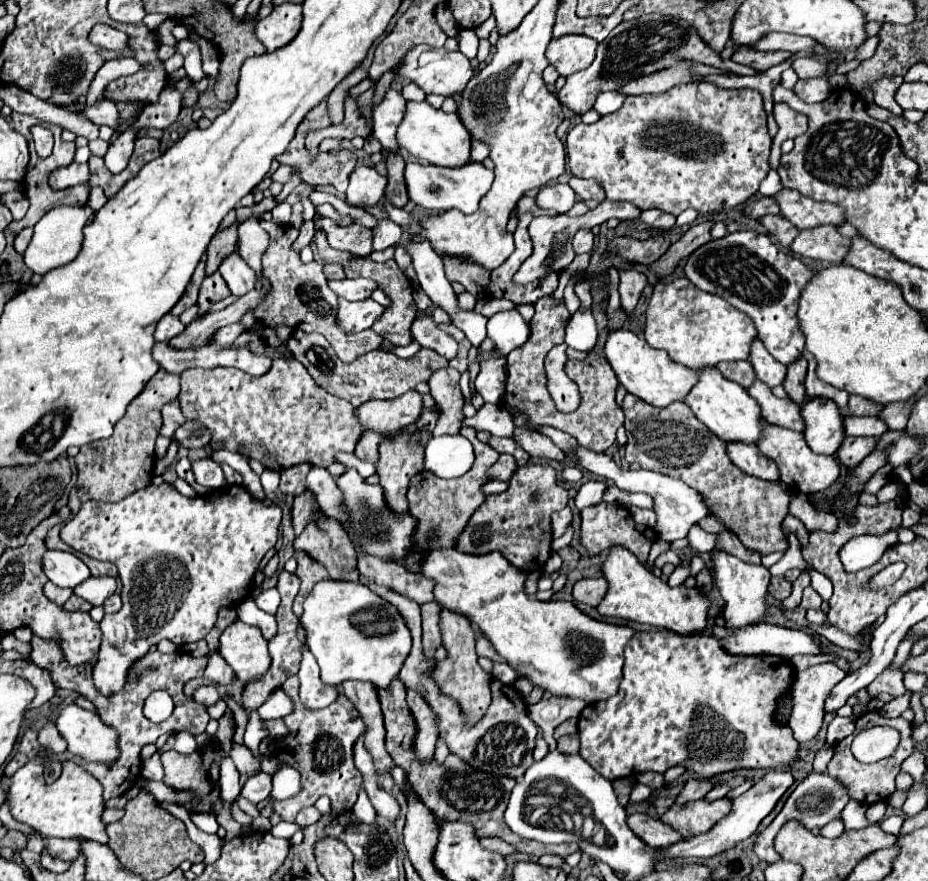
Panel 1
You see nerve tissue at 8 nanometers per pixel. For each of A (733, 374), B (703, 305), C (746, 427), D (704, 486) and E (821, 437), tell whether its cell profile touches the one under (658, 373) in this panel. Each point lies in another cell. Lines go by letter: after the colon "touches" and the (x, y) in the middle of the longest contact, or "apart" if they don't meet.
A: apart
B: touches (668, 355)
C: touches (693, 385)
D: touches (650, 403)
E: apart

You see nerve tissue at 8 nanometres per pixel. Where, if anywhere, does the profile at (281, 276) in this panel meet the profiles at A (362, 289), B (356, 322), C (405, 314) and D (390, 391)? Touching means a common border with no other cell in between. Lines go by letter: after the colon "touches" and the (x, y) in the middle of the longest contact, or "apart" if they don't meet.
A: touches (331, 288)
B: touches (340, 327)
C: touches (377, 333)
D: touches (333, 348)

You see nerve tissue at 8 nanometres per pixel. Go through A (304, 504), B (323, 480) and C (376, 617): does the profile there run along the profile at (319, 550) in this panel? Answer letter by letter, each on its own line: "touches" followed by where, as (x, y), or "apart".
A: touches (307, 524)
B: touches (332, 517)
C: touches (343, 580)

